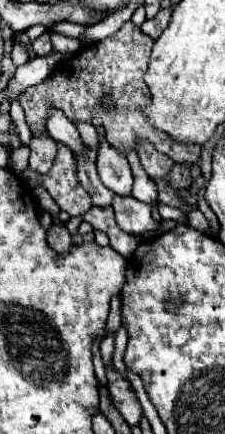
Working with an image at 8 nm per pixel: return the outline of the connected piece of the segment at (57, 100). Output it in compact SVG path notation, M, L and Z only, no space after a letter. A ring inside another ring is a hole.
M127 21L115 35L83 47L75 55L75 61L71 65L63 61L49 79L45 79L41 85L29 87L25 93L19 95L27 125L33 133L45 133L45 119L51 107L59 107L73 123L87 121L95 127L103 125L107 141L119 151L135 149L135 141L143 137L149 139L157 151L169 155L175 163L195 163L199 159L201 147L173 143L167 135L157 131L143 113L143 107L151 103L149 87L143 81L151 47L153 39L131 21Z

